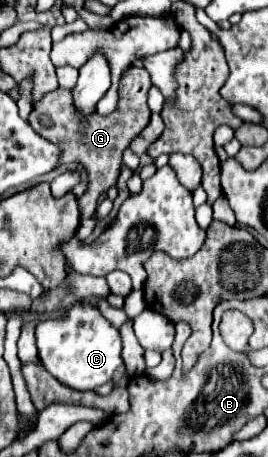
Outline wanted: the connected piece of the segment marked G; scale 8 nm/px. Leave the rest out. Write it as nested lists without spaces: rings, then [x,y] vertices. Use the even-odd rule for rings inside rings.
[[[132,66],[122,76],[120,100],[118,100],[116,112],[112,112],[108,116],[94,114],[92,118],[88,118],[84,122],[78,122],[78,118],[72,110],[70,90],[64,90],[64,88],[58,88],[58,90],[46,94],[34,106],[34,110],[30,114],[30,126],[36,130],[36,134],[40,134],[42,138],[48,138],[52,144],[60,146],[62,156],[60,156],[58,164],[80,162],[88,174],[88,188],[84,192],[84,196],[78,198],[78,208],[80,208],[82,218],[94,216],[96,206],[98,206],[98,196],[102,192],[106,192],[112,184],[116,184],[116,178],[122,168],[122,152],[128,148],[130,140],[136,138],[140,134],[140,130],[150,122],[152,112],[146,104],[150,86],[152,86],[150,74],[140,66]]]

